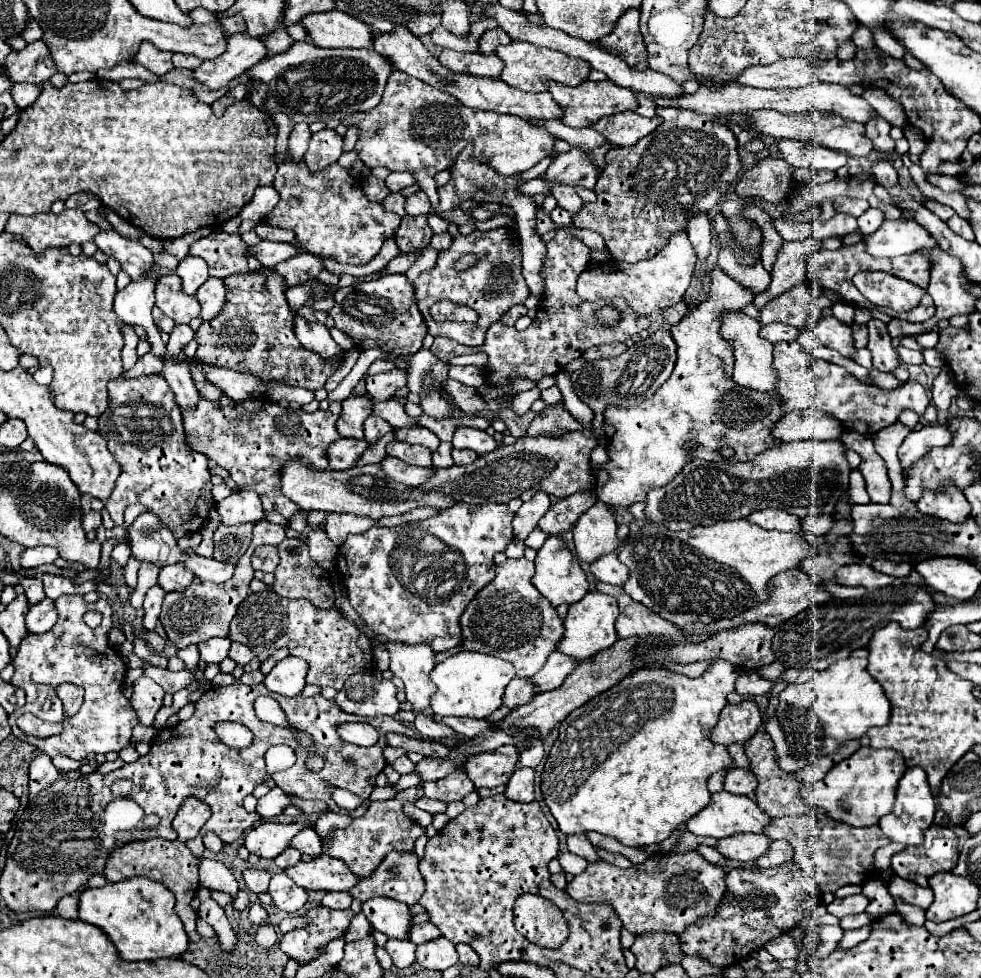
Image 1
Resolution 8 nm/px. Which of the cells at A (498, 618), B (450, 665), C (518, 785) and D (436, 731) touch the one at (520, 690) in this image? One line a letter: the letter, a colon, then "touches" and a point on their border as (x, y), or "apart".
A: touches (524, 676)
B: touches (505, 688)
C: apart
D: apart

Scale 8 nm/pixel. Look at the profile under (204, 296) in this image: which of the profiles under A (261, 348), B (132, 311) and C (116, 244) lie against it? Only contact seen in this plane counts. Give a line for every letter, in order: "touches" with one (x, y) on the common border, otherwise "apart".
A: touches (222, 303)
B: apart
C: apart

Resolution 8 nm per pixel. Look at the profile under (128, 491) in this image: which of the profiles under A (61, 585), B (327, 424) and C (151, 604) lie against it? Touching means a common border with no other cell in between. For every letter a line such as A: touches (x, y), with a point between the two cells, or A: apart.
A: apart
B: touches (186, 439)
C: apart

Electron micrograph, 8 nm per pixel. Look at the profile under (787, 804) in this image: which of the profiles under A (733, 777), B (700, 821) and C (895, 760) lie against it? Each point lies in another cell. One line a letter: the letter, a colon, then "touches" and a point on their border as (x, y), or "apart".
A: touches (755, 779)
B: touches (762, 809)
C: touches (805, 801)

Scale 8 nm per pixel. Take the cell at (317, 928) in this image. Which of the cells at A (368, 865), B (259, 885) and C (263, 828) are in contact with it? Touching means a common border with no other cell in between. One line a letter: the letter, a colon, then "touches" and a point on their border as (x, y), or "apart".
A: apart
B: apart
C: apart

